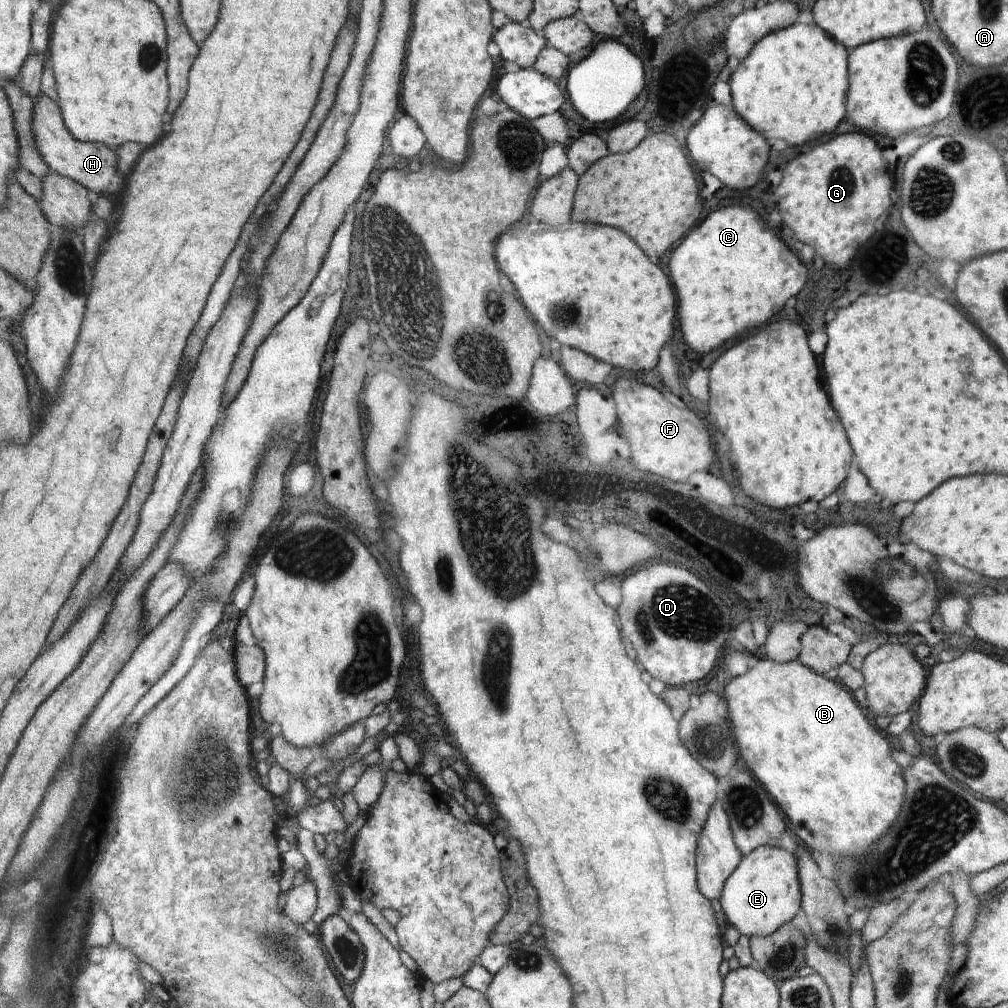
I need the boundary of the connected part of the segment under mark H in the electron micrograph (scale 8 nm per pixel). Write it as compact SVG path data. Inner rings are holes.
M40 95L35 102L33 100L33 113L30 118L33 120L31 127L37 149L50 170L74 179L85 186L93 197L102 195L101 192L118 192L124 186L124 179L117 173L116 151L102 143L87 143L75 139L65 125L57 101Z

